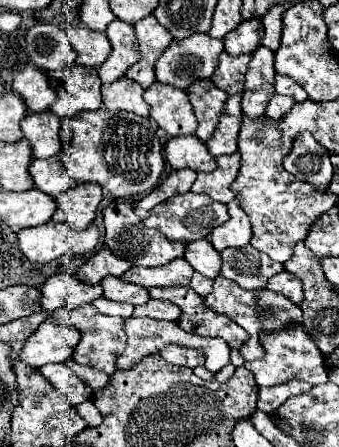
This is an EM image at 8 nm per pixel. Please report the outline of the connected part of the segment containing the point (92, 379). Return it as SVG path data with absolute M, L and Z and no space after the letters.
M67 359L65 365L69 365L79 379L83 379L91 389L99 389L99 387L105 387L109 377L105 373L101 373L99 369L91 369L91 367L85 367L85 365L79 365L75 363L75 359Z

